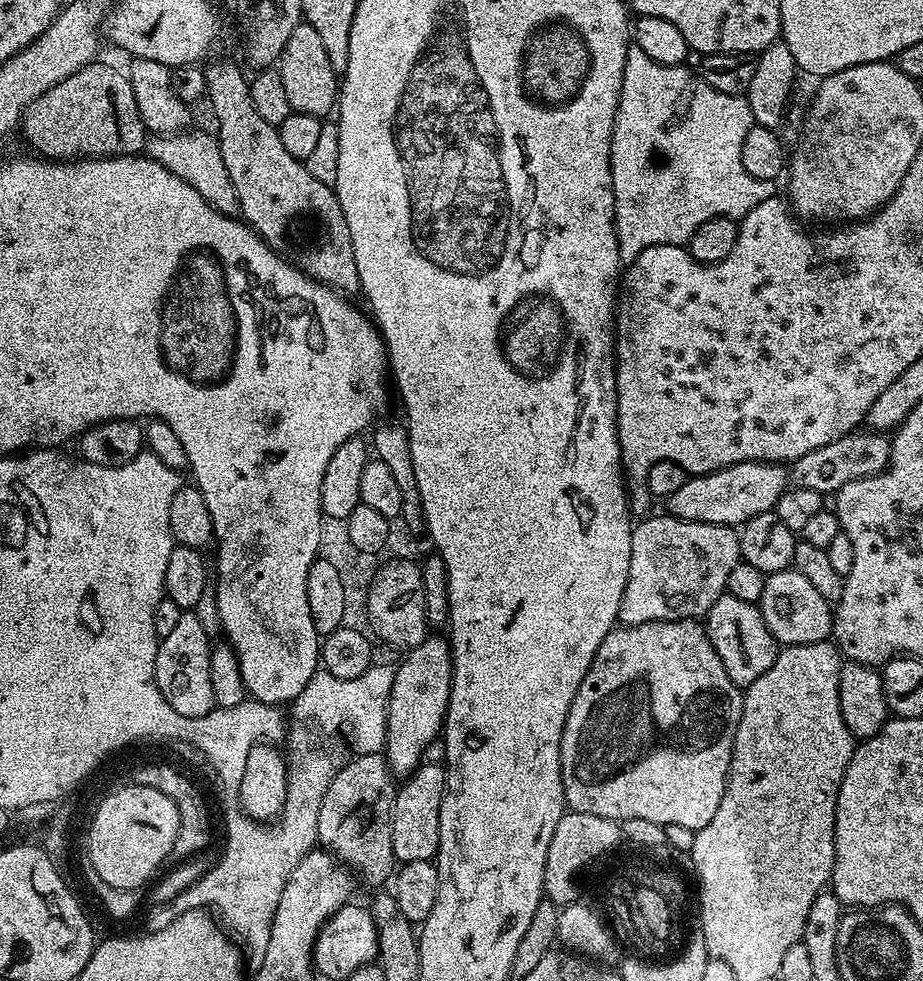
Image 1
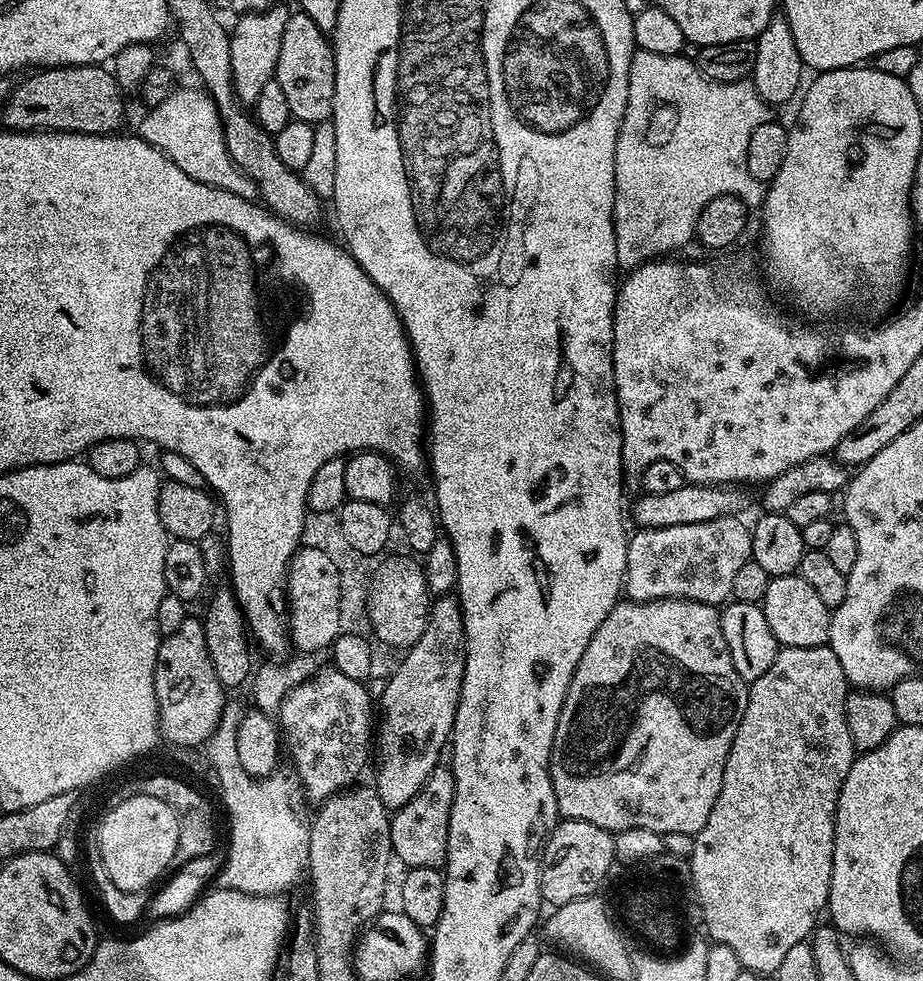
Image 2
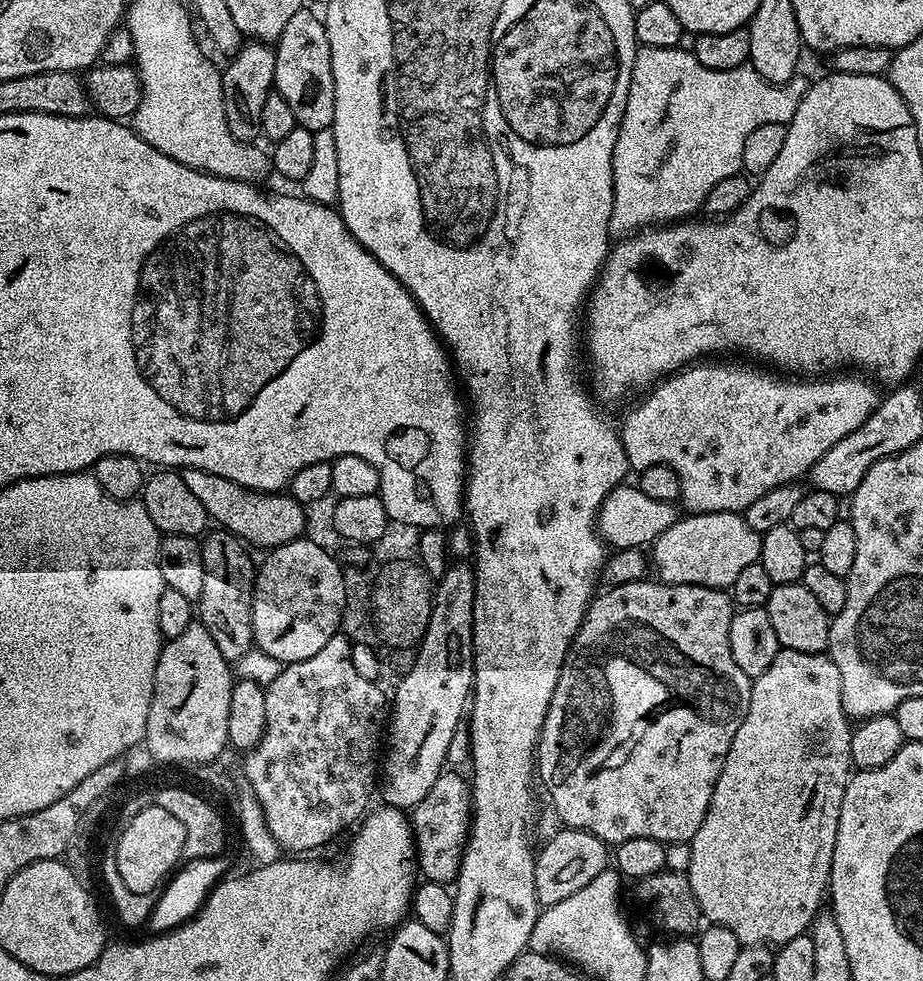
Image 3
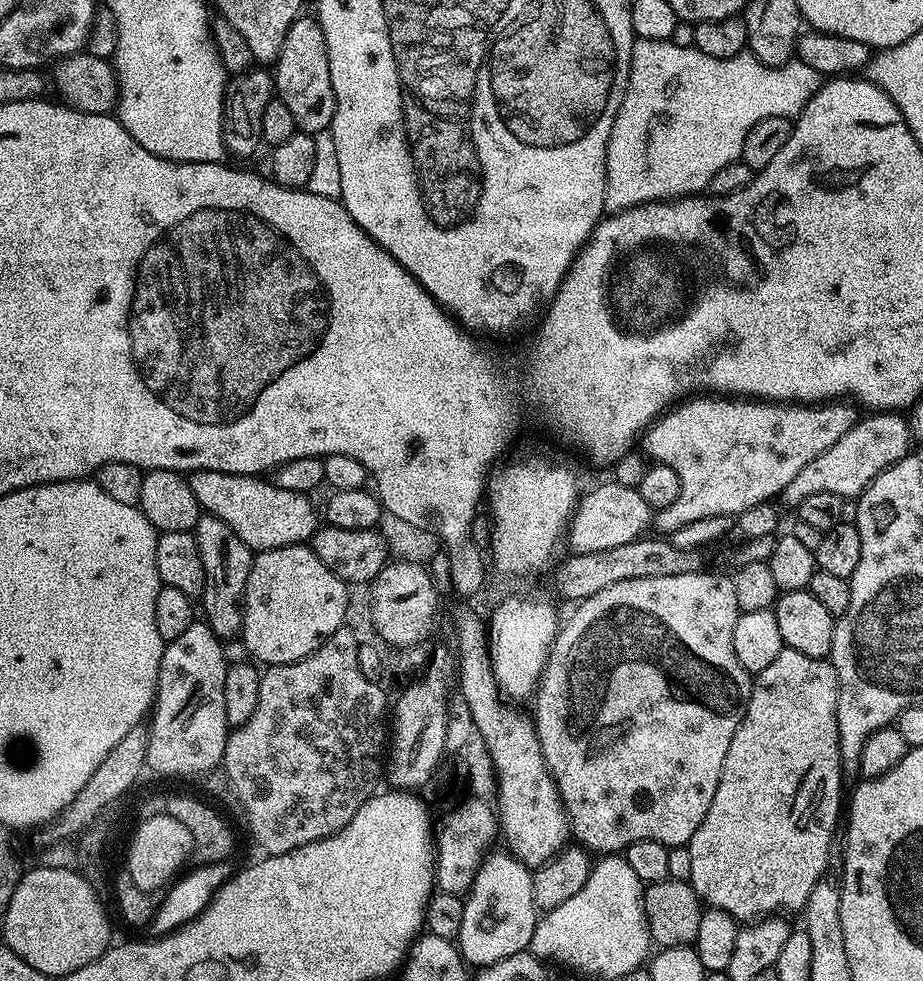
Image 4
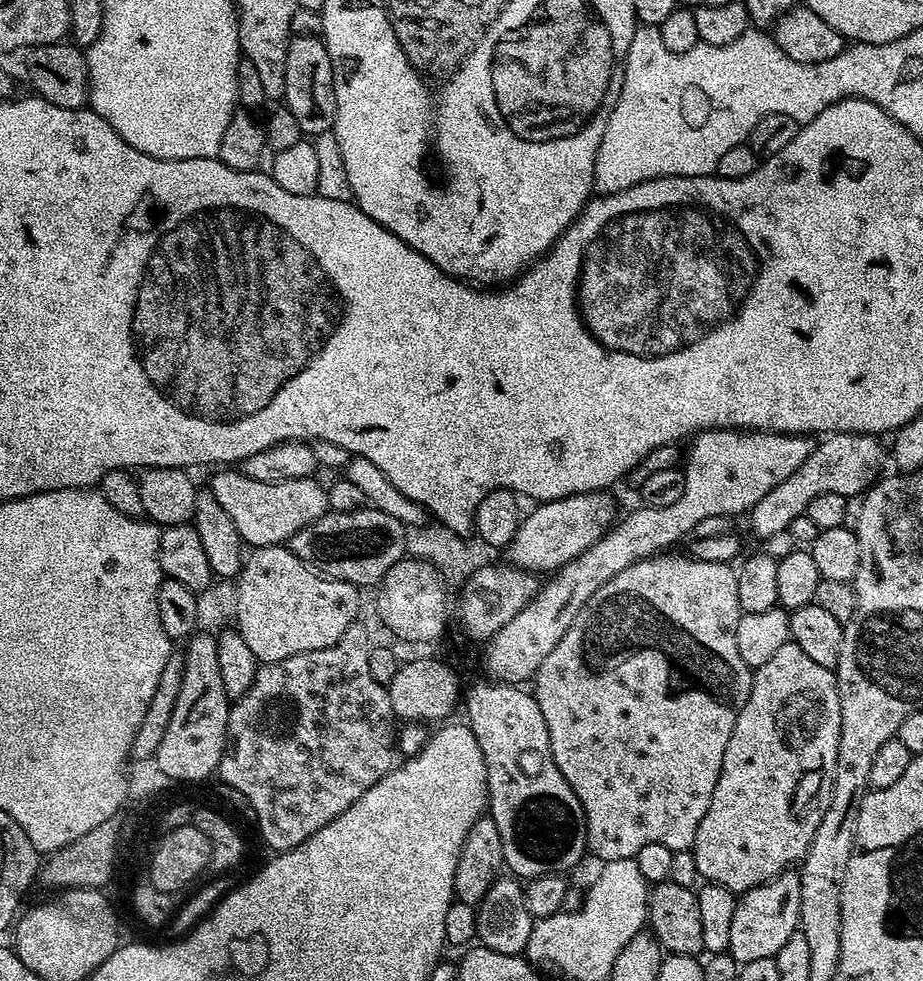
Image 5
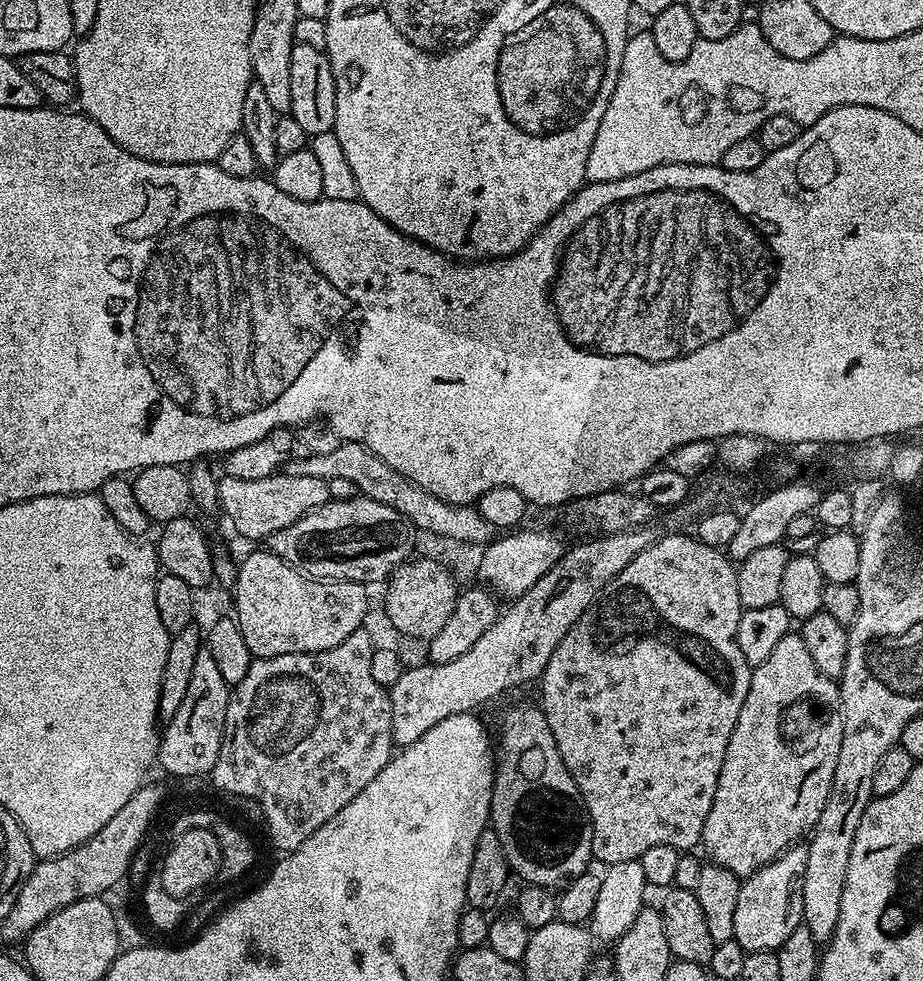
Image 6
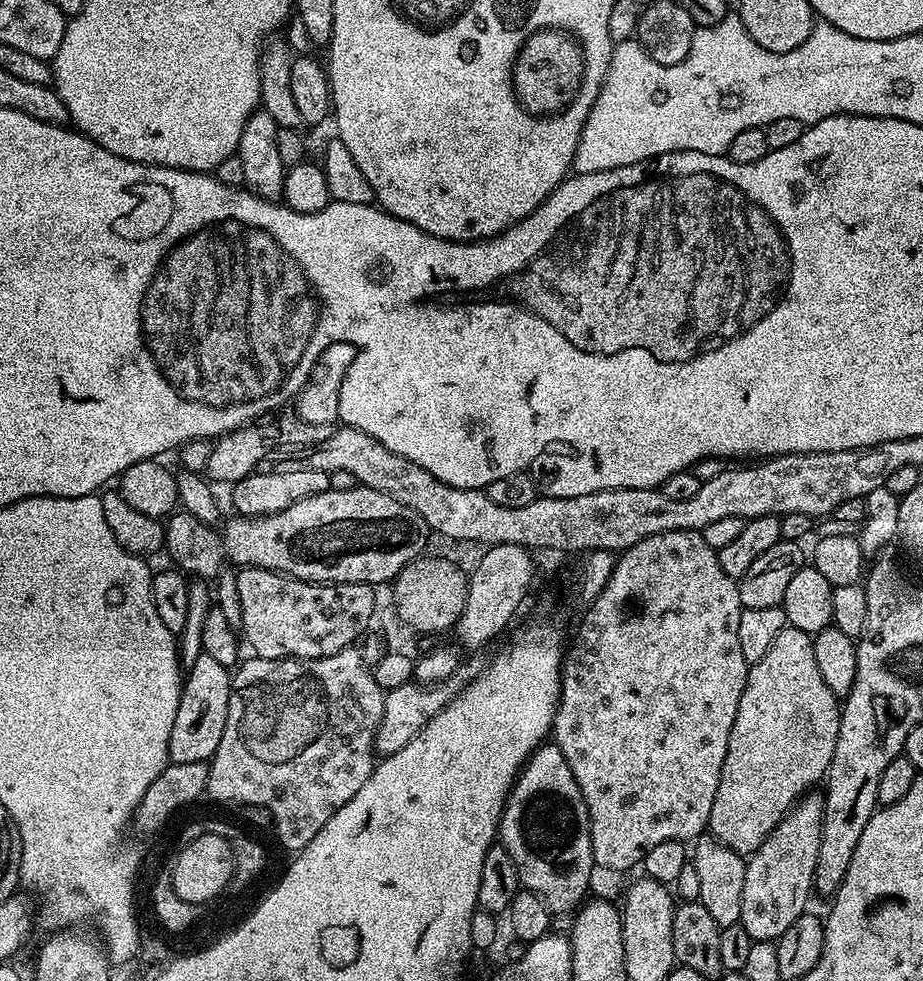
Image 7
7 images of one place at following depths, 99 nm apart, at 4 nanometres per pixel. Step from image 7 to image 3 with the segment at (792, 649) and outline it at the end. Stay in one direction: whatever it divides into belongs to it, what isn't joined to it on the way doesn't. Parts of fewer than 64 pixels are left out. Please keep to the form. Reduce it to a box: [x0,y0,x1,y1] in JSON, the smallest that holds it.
[687,648,853,946]

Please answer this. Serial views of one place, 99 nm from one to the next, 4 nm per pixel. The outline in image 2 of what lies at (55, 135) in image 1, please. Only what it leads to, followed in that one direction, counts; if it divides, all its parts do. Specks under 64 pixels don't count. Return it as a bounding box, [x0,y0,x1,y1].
[2,64,125,136]

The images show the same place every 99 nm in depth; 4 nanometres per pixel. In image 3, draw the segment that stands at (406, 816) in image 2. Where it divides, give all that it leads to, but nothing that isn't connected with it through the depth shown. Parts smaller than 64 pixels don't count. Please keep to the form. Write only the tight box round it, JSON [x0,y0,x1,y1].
[410,770,472,885]

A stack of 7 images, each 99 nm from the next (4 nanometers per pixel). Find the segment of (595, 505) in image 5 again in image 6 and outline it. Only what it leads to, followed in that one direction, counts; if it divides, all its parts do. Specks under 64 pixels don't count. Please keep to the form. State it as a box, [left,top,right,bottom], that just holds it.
[480,528,566,598]

